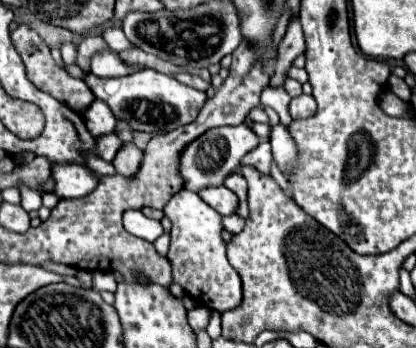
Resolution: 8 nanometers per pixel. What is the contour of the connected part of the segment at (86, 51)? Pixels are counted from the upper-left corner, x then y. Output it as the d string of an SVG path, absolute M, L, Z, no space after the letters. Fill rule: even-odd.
M86 37L80 45L78 45L78 57L76 57L76 65L88 73L90 71L90 59L96 51L102 51L102 49L108 49L108 45L104 43L102 37Z

